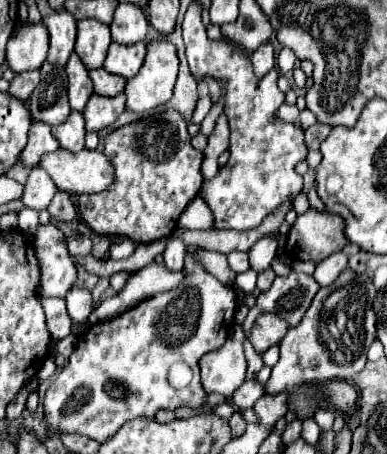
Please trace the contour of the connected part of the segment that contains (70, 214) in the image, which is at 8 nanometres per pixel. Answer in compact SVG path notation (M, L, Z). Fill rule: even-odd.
M56 192L50 206L48 206L48 212L54 220L74 220L76 218L76 208L70 200L70 194L68 192Z

